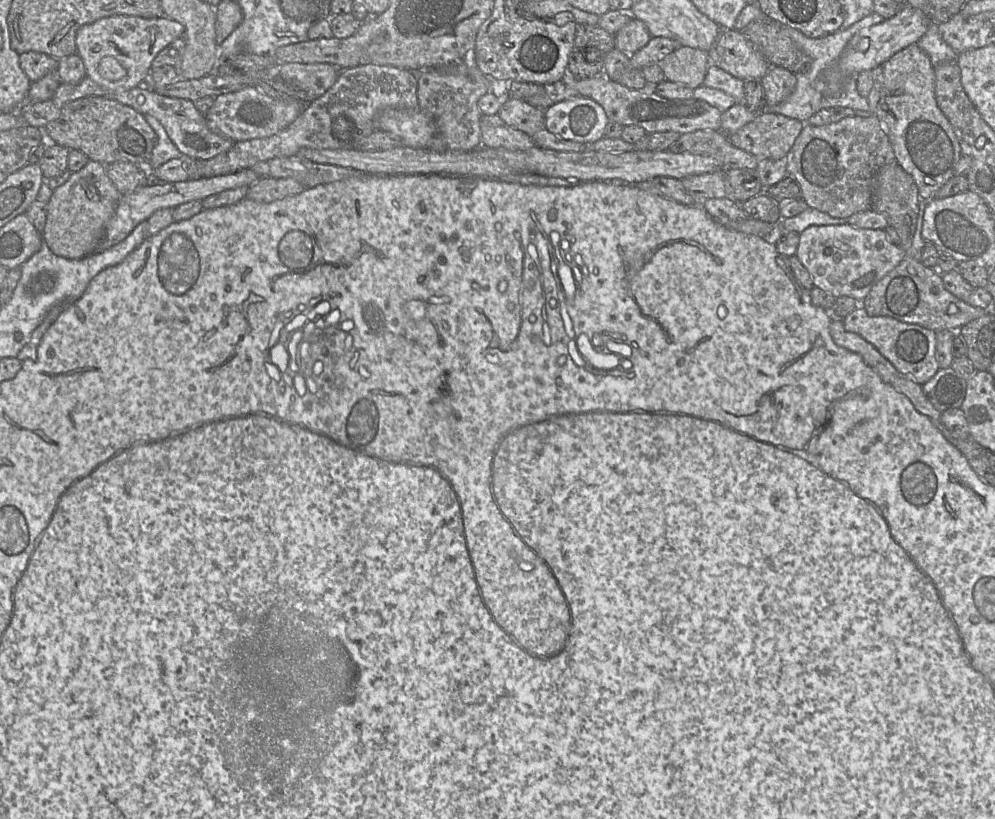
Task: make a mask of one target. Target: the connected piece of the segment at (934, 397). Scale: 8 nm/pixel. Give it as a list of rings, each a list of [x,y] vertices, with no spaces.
[[[951,367],[940,368],[922,385],[922,390],[933,406],[942,413],[947,409],[961,407],[966,394],[966,380]]]

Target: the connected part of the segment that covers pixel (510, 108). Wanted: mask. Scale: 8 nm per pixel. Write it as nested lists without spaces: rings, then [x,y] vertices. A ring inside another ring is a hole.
[[[509,96],[502,98],[497,115],[508,126],[530,136],[545,128],[544,110]]]

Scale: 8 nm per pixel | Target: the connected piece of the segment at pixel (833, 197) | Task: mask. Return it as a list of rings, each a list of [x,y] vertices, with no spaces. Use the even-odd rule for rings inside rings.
[[[874,115],[846,117],[823,126],[806,122],[786,160],[787,175],[799,184],[807,207],[846,219],[872,208],[874,180],[879,170],[897,162],[886,130]]]

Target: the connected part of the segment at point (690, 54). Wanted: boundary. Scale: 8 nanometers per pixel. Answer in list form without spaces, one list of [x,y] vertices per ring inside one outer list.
[[[680,46],[663,59],[661,66],[666,80],[696,89],[703,85],[710,63],[708,52]]]

